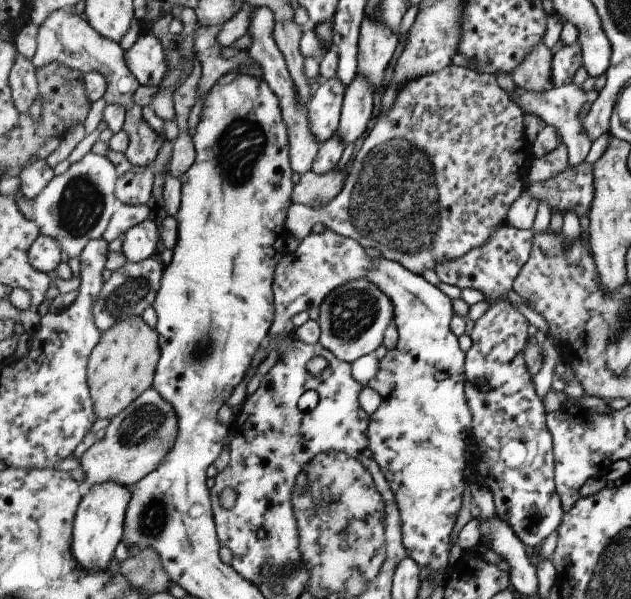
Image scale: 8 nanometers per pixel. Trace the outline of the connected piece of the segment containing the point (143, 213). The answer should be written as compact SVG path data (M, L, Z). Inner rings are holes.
M120 204L115 215L111 218L108 228L104 233L104 238L111 243L124 235L137 224L153 217L154 209L145 205Z

